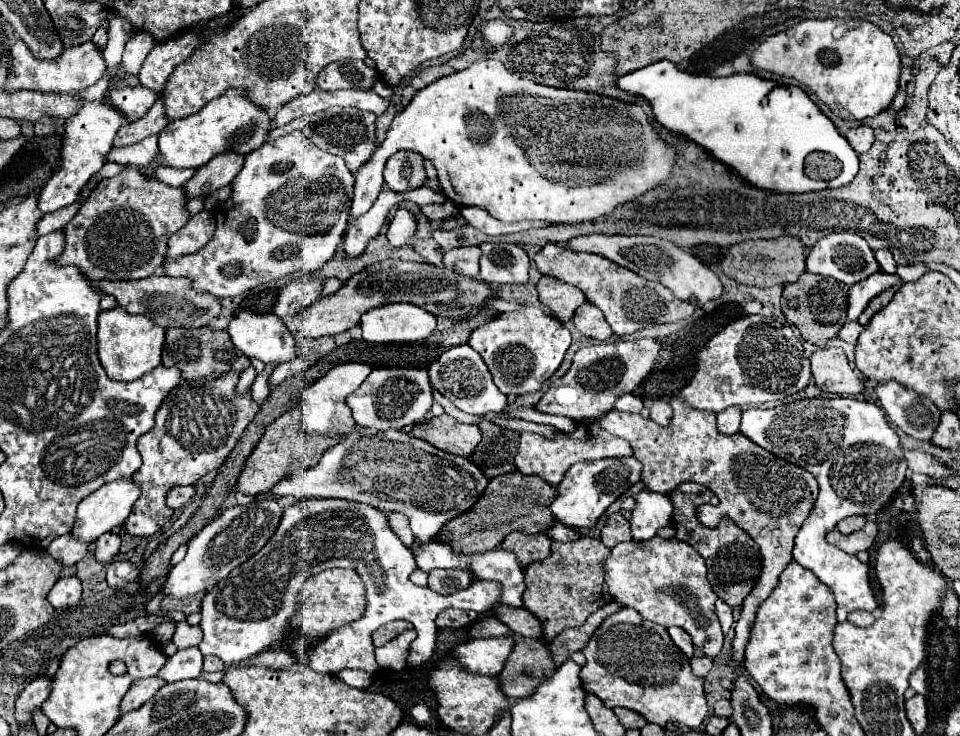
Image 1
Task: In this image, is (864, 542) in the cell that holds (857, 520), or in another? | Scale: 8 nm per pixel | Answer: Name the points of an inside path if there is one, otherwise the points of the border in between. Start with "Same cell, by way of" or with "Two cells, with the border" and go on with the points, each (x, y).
Two cells, with the border (836, 528), (840, 533), (849, 535), (854, 531), (863, 529), (867, 522)

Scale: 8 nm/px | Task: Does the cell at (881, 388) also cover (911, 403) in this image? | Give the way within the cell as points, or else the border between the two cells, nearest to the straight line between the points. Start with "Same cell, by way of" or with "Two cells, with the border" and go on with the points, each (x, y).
Same cell, by way of (900, 391)

